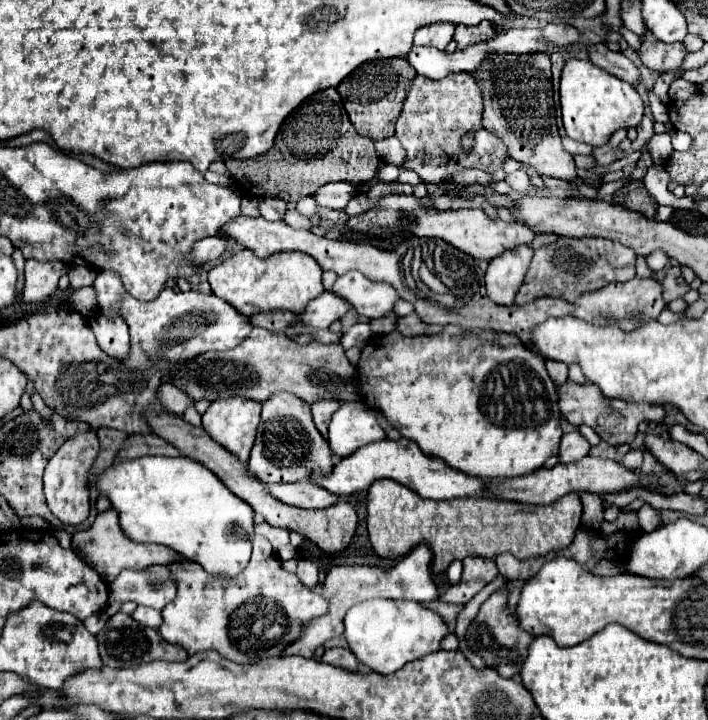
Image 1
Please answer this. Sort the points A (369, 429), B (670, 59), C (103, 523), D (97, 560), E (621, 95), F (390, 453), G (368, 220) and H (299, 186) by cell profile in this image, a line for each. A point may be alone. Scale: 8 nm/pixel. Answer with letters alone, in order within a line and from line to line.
A
B
C D
E
F
G
H

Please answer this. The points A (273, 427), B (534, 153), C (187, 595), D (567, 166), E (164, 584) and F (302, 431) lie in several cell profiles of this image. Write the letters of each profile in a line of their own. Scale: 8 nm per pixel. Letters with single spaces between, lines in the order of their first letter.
A F
B D
C
E

